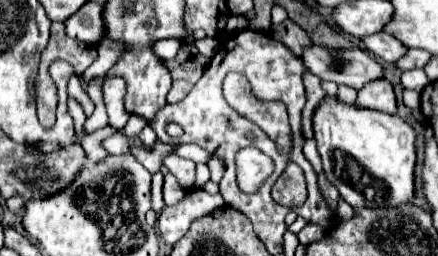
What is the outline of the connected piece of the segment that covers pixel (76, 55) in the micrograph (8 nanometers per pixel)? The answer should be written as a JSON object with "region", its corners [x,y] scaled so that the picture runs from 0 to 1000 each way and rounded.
{"region":[[[119,94],[114,164],[96,203],[91,250],[119,250],[123,234],[151,234],[183,297],[219,234],[219,180],[164,156],[160,141],[151,141],[146,94]]]}

